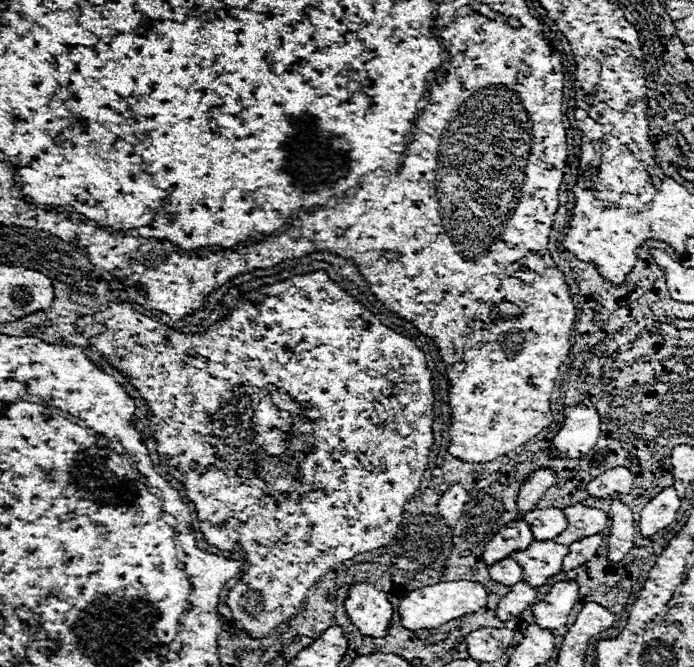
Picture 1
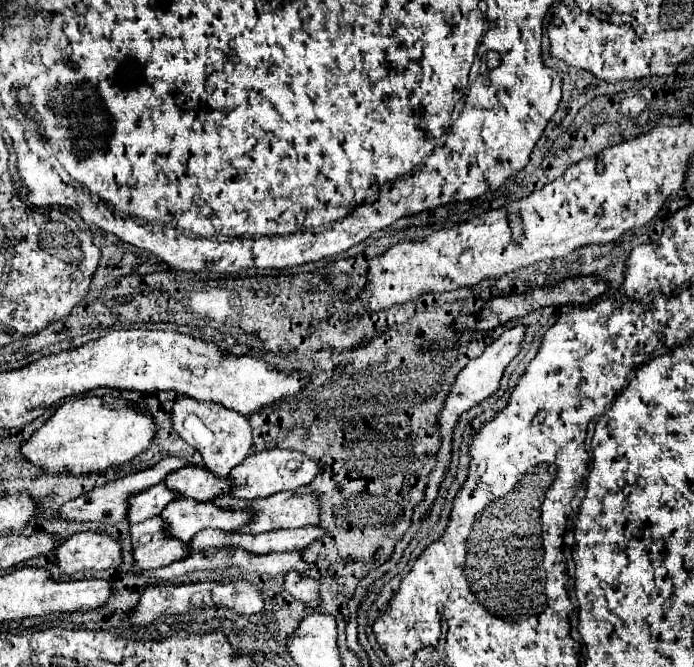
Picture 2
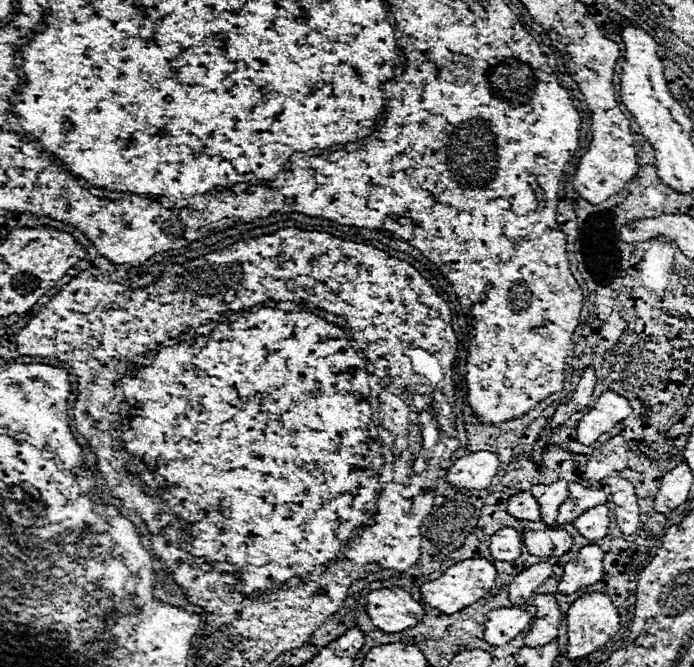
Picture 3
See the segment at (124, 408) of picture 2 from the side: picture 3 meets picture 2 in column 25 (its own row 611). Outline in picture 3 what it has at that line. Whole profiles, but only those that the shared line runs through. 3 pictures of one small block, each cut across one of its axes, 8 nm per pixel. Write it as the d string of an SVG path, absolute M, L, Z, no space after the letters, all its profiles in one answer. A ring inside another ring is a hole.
M470 558L470 560L462 560L458 564L454 564L452 568L448 568L440 578L436 578L434 582L428 582L420 588L422 592L422 600L424 604L438 608L444 614L454 614L466 606L470 606L472 602L484 598L488 594L488 590L494 586L496 580L496 566L492 562L488 562L486 558Z

